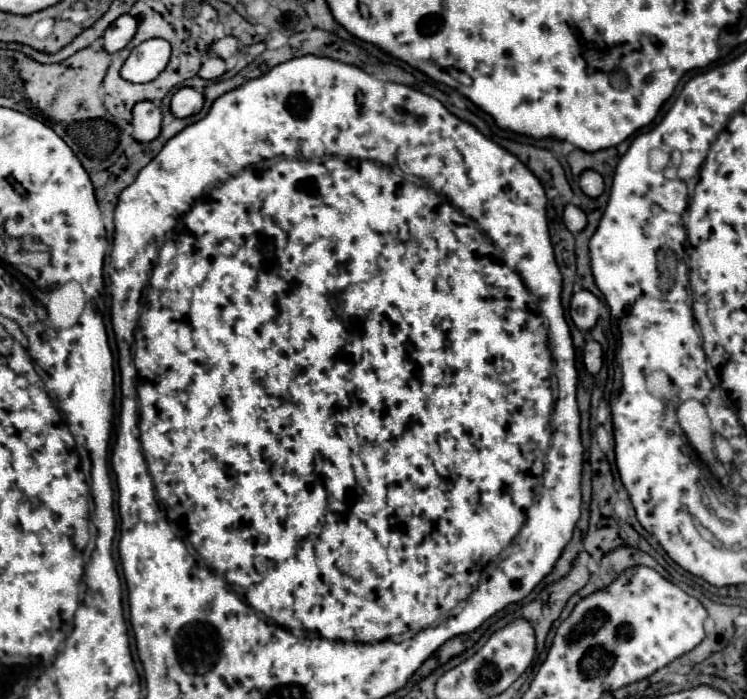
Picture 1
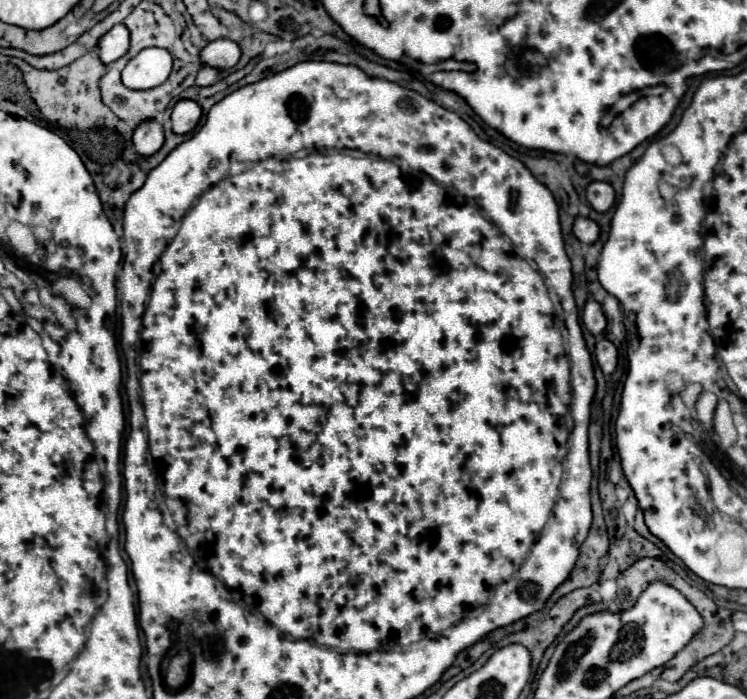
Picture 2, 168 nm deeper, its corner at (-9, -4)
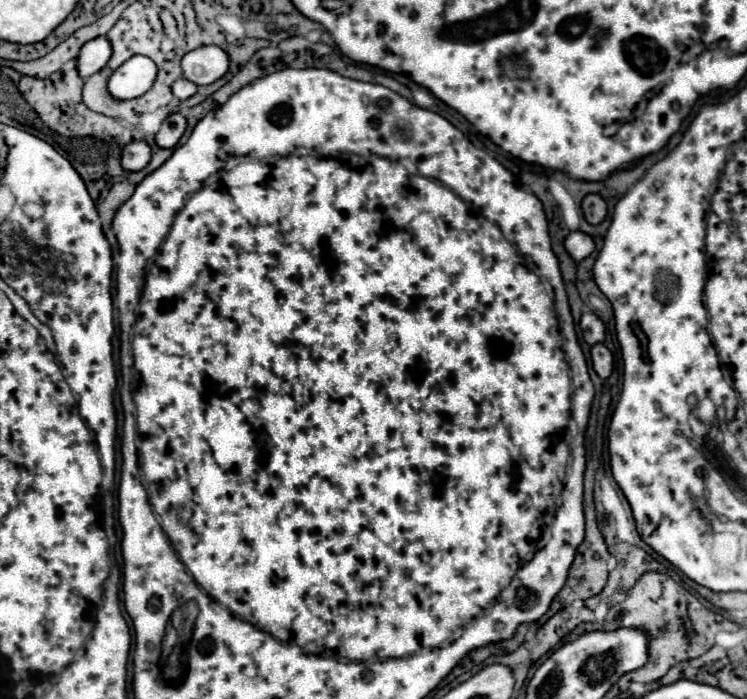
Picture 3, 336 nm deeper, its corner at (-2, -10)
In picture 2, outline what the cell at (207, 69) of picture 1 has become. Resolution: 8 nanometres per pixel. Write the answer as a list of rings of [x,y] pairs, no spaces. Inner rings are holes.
[[[202,66],[200,74],[196,76],[196,86],[210,86],[218,80],[218,70],[210,66]]]

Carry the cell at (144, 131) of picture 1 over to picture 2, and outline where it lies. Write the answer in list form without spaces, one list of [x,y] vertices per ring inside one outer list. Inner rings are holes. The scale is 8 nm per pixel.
[[[146,120],[142,122],[132,136],[132,144],[136,148],[136,152],[140,156],[154,156],[162,144],[164,144],[164,134],[162,134],[162,126],[156,124],[154,120]]]

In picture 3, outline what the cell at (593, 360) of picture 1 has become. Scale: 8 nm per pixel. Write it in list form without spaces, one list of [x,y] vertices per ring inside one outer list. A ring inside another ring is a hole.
[[[595,344],[591,348],[591,360],[593,360],[593,370],[601,378],[609,378],[611,370],[613,370],[613,356],[611,356],[611,352],[603,344]]]

